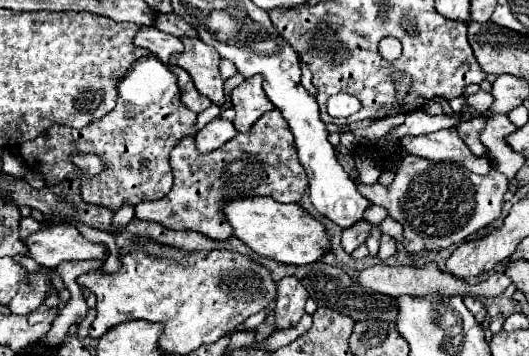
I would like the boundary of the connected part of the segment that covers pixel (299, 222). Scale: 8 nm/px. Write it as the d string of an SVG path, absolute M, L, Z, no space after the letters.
M243 198L225 204L225 216L233 226L233 236L243 240L259 256L273 258L283 264L303 266L323 258L331 250L327 228L313 218L301 204L281 204L273 198Z

